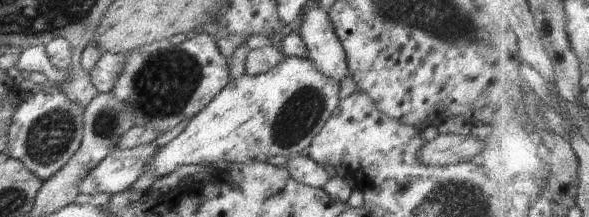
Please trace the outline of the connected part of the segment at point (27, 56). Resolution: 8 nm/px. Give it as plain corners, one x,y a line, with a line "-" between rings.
36,45
21,50
19,58
17,58
17,70
25,75
33,72
44,73
50,81
67,82
69,80
69,72
67,70
57,70
53,68
49,58
45,53
43,45

